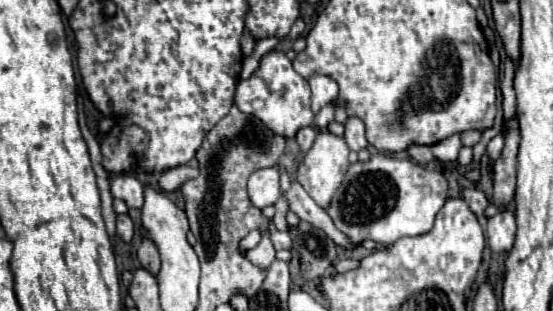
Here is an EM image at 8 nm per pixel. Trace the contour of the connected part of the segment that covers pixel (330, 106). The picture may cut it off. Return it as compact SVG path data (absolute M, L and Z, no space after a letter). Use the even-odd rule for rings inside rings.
M328 102L318 114L316 114L316 118L314 118L314 124L318 126L318 128L326 128L328 126L328 122L334 118L334 102Z

